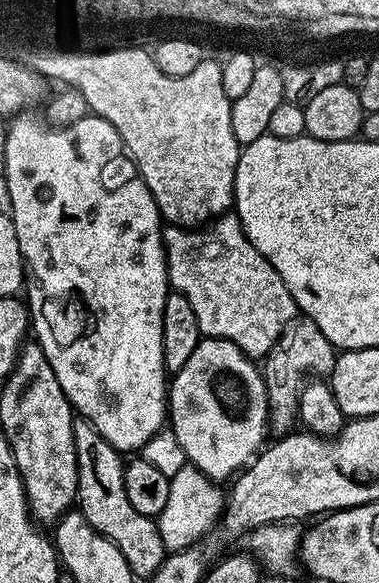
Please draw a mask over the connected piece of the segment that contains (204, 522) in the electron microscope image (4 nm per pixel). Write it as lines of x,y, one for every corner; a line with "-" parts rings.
182,464
177,471
172,471
167,488
167,504
155,519
166,551
187,549
214,529
223,509
221,489
218,483
194,466

